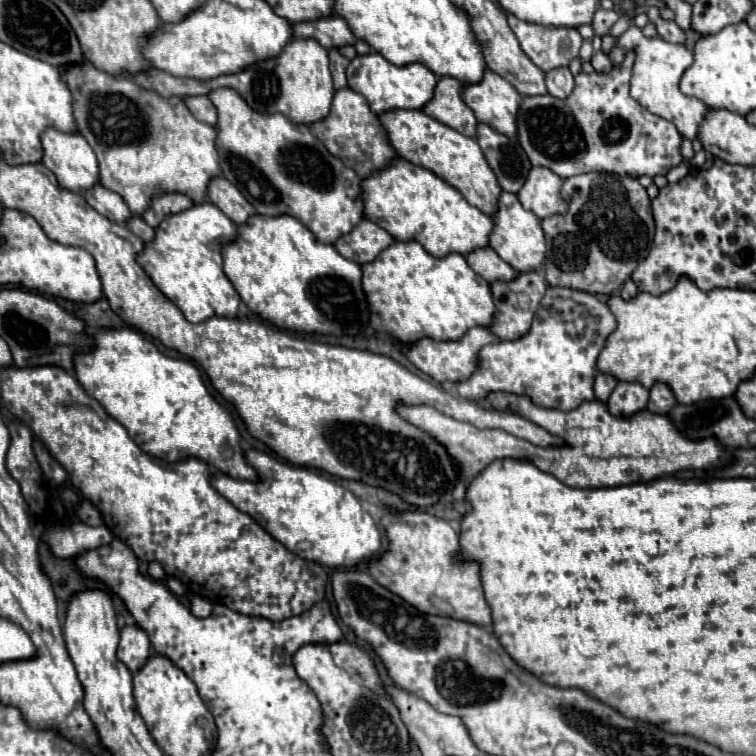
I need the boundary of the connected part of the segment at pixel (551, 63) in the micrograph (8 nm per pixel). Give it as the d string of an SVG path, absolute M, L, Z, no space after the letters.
M507 13L507 23L513 29L525 55L539 65L541 71L565 67L573 57L579 55L583 37L573 27L545 27L527 23Z

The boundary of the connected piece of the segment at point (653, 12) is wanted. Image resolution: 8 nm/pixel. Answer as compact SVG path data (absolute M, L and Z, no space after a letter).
M649 7L647 15L649 15L649 21L655 25L659 37L667 39L669 43L685 43L685 33L675 25L675 21L663 19L659 13L659 7Z

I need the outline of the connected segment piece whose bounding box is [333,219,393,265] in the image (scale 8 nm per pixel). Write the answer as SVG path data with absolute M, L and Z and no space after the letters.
M363 219L349 233L341 235L333 243L333 247L345 259L351 259L351 261L363 265L363 263L369 263L371 259L375 259L391 243L393 243L393 237L387 231L383 231L379 225Z

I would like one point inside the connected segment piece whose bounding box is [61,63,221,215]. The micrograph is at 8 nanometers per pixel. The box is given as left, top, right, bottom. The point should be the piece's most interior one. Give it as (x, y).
(142, 140)

